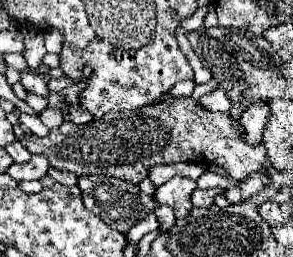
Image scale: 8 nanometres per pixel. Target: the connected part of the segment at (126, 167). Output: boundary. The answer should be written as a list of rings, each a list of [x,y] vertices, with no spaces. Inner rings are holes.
[[[171,97],[155,107],[139,111],[109,111],[101,119],[83,125],[65,121],[61,127],[51,129],[47,137],[29,135],[23,145],[31,153],[47,155],[51,167],[59,171],[81,175],[111,175],[131,183],[141,183],[149,177],[149,169],[165,163],[193,161],[201,165],[219,165],[229,177],[243,181],[255,171],[271,167],[263,143],[249,145],[243,127],[239,127],[228,114],[211,113],[191,97]]]

